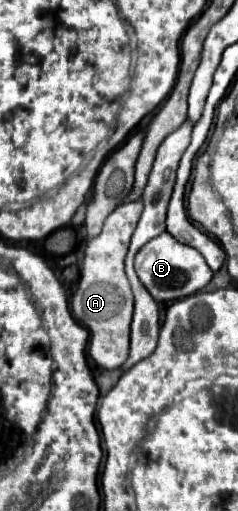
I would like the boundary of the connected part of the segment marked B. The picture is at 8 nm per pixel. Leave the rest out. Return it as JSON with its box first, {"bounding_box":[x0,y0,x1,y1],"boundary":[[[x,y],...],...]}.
{"bounding_box":[134,233,212,301],"boundary":[[[162,233],[146,243],[146,247],[138,251],[134,265],[138,279],[156,301],[174,301],[178,297],[188,297],[204,289],[212,279],[212,271],[210,267],[206,267],[202,255],[198,255],[198,251],[194,251],[192,247],[176,243],[170,233]]]}

